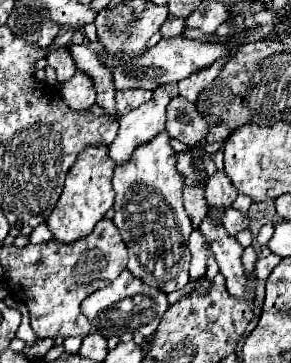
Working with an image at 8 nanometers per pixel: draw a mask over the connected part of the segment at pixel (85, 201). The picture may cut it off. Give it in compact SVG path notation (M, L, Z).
M89 146L71 166L63 194L55 206L55 212L47 218L47 226L53 234L53 240L59 240L63 244L73 244L75 240L81 240L87 236L95 224L105 216L105 212L113 206L115 192L111 188L113 178L113 160L107 156L107 146Z

